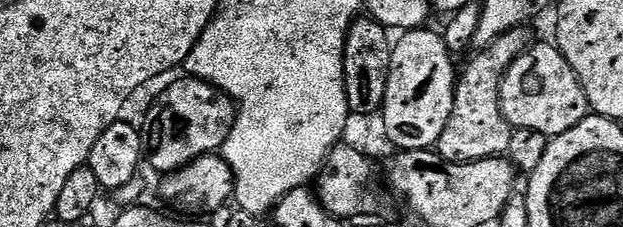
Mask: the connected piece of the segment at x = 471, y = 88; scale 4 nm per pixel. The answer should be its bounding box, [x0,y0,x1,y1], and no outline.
[436,28,532,161]

